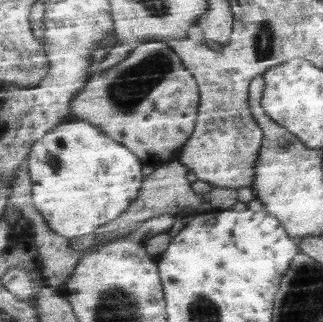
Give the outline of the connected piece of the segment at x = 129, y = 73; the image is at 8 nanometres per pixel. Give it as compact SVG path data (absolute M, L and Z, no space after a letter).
M165 40L144 43L120 64L95 74L93 81L74 99L74 115L100 127L116 141L123 142L146 165L153 164L156 168L181 157L198 127L203 103L195 74Z

